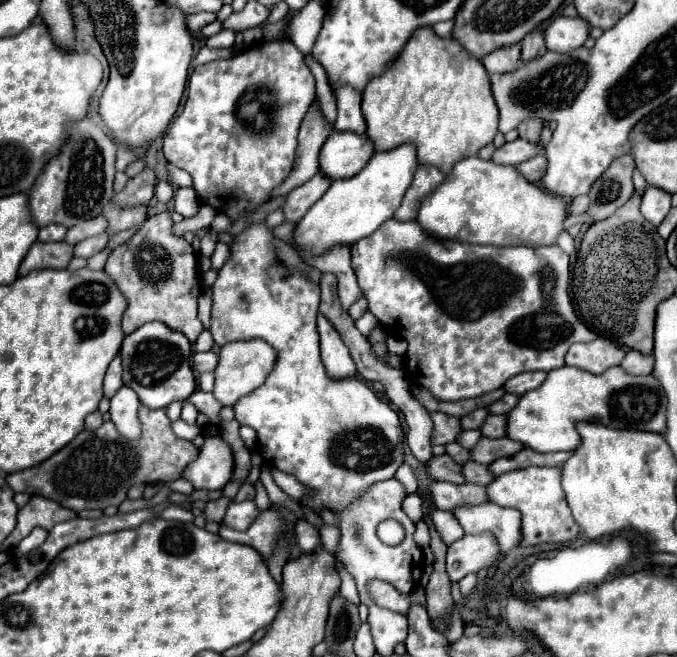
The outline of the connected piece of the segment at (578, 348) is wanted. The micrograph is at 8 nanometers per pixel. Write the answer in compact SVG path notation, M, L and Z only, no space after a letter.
M595 338L587 344L573 344L565 356L565 364L587 370L591 374L603 374L607 368L621 364L625 352L617 344Z

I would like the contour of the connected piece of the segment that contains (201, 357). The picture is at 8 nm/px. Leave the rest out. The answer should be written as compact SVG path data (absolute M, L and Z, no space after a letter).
M203 352L203 354L193 354L193 368L201 372L213 372L217 368L217 354L215 352Z

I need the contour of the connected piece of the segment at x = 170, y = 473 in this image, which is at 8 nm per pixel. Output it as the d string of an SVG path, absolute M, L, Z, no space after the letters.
M141 404L139 406L139 422L141 422L139 440L123 440L123 436L119 436L115 424L111 424L111 422L103 422L101 428L97 428L95 432L83 430L77 438L73 438L65 448L61 448L57 454L53 454L43 464L39 464L35 468L29 468L25 472L9 474L7 476L7 484L11 486L13 492L43 494L43 496L63 504L65 508L81 512L81 510L89 510L89 508L105 510L107 506L119 506L127 498L127 490L133 486L133 482L157 484L159 480L161 482L173 482L173 480L181 478L185 466L191 464L199 456L197 446L193 442L187 442L187 440L177 438L173 434L171 420L167 418L167 410L165 408L151 410L151 408Z

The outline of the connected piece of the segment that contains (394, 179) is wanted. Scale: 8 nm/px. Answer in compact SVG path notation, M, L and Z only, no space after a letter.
M401 144L393 150L387 152L377 152L369 164L355 176L351 178L343 178L343 180L333 180L331 188L325 192L325 196L313 204L313 208L299 220L297 230L295 230L295 244L301 246L303 250L309 250L311 254L323 254L327 252L331 246L337 244L353 244L363 236L369 236L371 232L375 232L375 228L379 228L379 224L383 224L383 220L389 220L395 210L399 208L411 180L413 174L417 170L417 150L413 144Z

